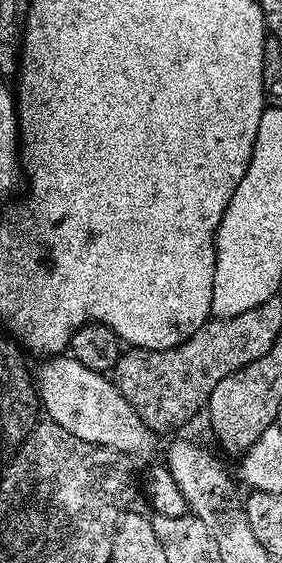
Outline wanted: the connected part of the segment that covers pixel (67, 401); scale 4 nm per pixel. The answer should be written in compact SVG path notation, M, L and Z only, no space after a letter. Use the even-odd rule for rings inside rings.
M56 356L51 360L44 360L40 367L35 367L34 381L36 392L40 396L40 404L45 415L52 417L51 425L60 427L66 432L73 433L79 440L88 441L90 444L104 445L106 448L116 449L118 452L129 456L148 454L156 446L157 435L138 416L138 412L122 396L115 381L108 374L99 374L86 364L78 364L78 360L71 356Z

